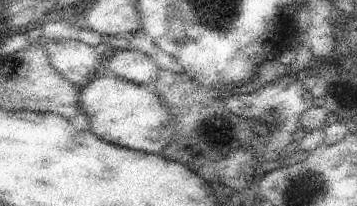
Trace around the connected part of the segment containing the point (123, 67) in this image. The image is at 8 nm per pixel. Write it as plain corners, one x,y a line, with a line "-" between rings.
131,47
125,49
114,49
117,53
111,55
109,61
109,74
117,75
121,79
133,81
146,86
154,86
155,79
159,75
159,67
153,56

